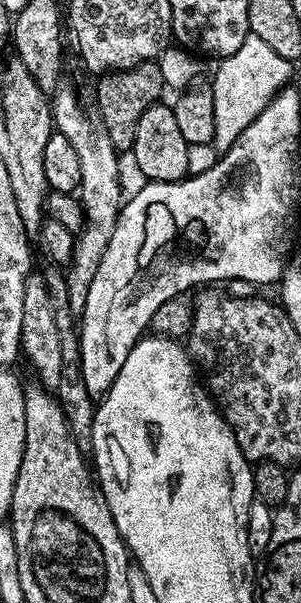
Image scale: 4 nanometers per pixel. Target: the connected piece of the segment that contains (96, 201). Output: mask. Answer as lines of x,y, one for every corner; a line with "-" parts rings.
60,87
55,90
51,101
53,125
58,132
73,143
77,155
81,159
81,183
77,190
80,205
83,206
83,227
75,239
75,249
71,253
70,264
66,266
67,298
72,313
78,315
85,307
85,295
89,295
89,283
93,283
93,275
97,275
97,263
101,263
101,255
105,255
105,247
109,247
109,239
113,239
113,227
119,218
121,196
119,197
119,157
120,154
109,143
107,134
97,128
96,122
87,118
79,97
71,89

